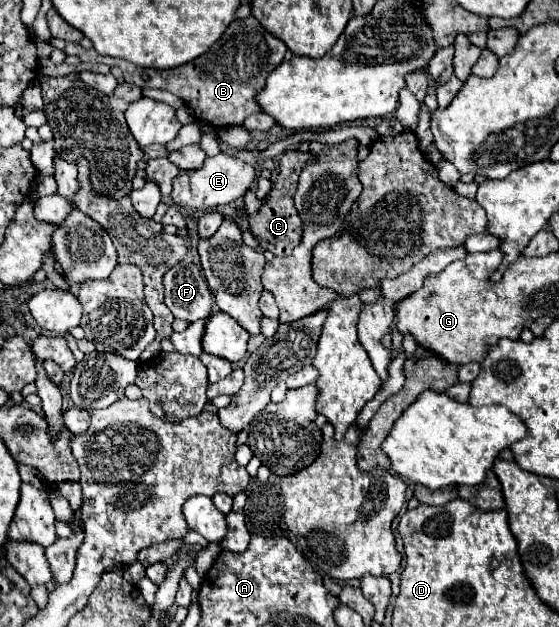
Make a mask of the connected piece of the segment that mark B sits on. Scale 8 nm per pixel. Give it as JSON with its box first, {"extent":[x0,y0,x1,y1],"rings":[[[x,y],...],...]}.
{"extent":[49,17,287,127],"rings":[[[247,17],[243,21],[235,19],[229,29],[225,31],[225,37],[209,49],[209,53],[203,53],[195,61],[175,67],[175,69],[149,69],[149,81],[143,79],[143,69],[133,67],[127,61],[121,59],[109,59],[103,55],[97,55],[93,49],[85,51],[79,43],[69,43],[51,37],[49,43],[55,49],[61,49],[65,55],[77,55],[83,63],[107,63],[107,65],[119,65],[123,69],[125,81],[135,83],[141,89],[167,89],[179,99],[185,101],[185,105],[191,109],[195,119],[209,123],[213,127],[229,127],[229,125],[243,125],[243,121],[253,115],[261,113],[261,105],[257,103],[259,91],[265,87],[265,81],[273,69],[277,69],[287,53],[287,47],[281,39],[271,35],[255,17]]]}

